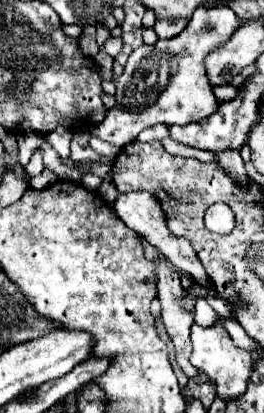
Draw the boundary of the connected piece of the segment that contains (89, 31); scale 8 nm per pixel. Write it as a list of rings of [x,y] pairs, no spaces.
[[[84,26],[84,32],[82,36],[78,38],[78,44],[80,44],[80,50],[82,54],[86,56],[96,56],[98,54],[98,44],[96,44],[96,28],[94,26]]]

